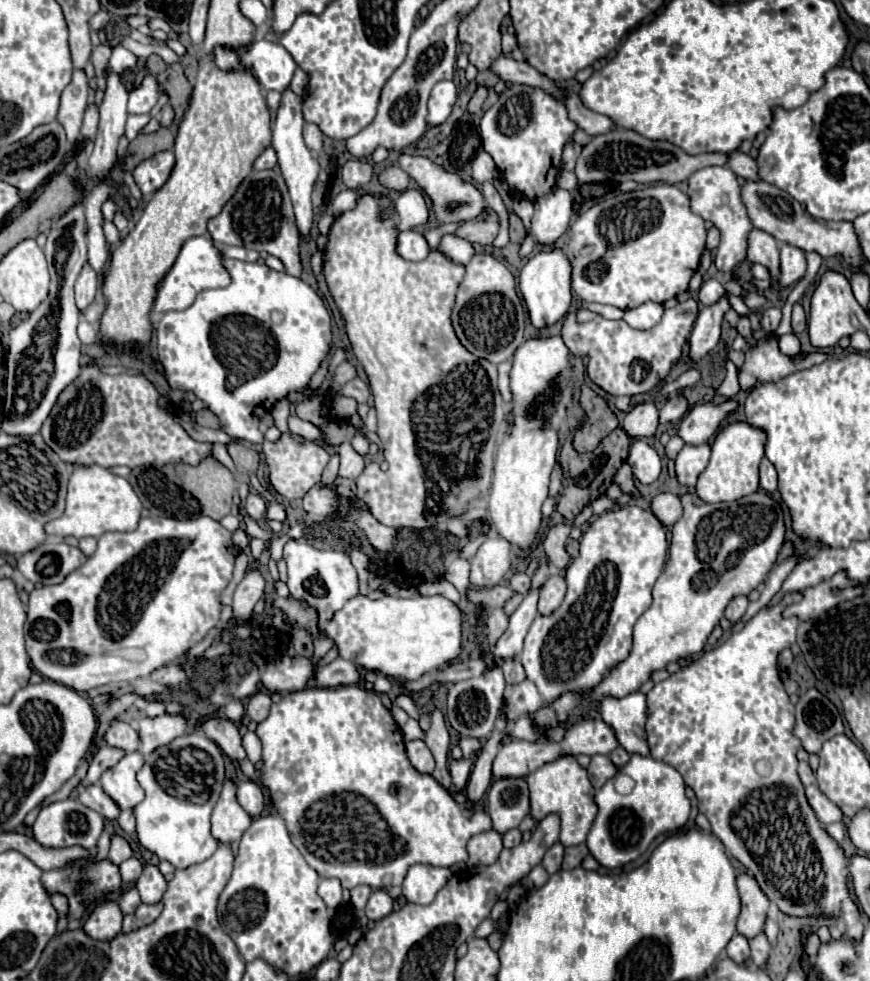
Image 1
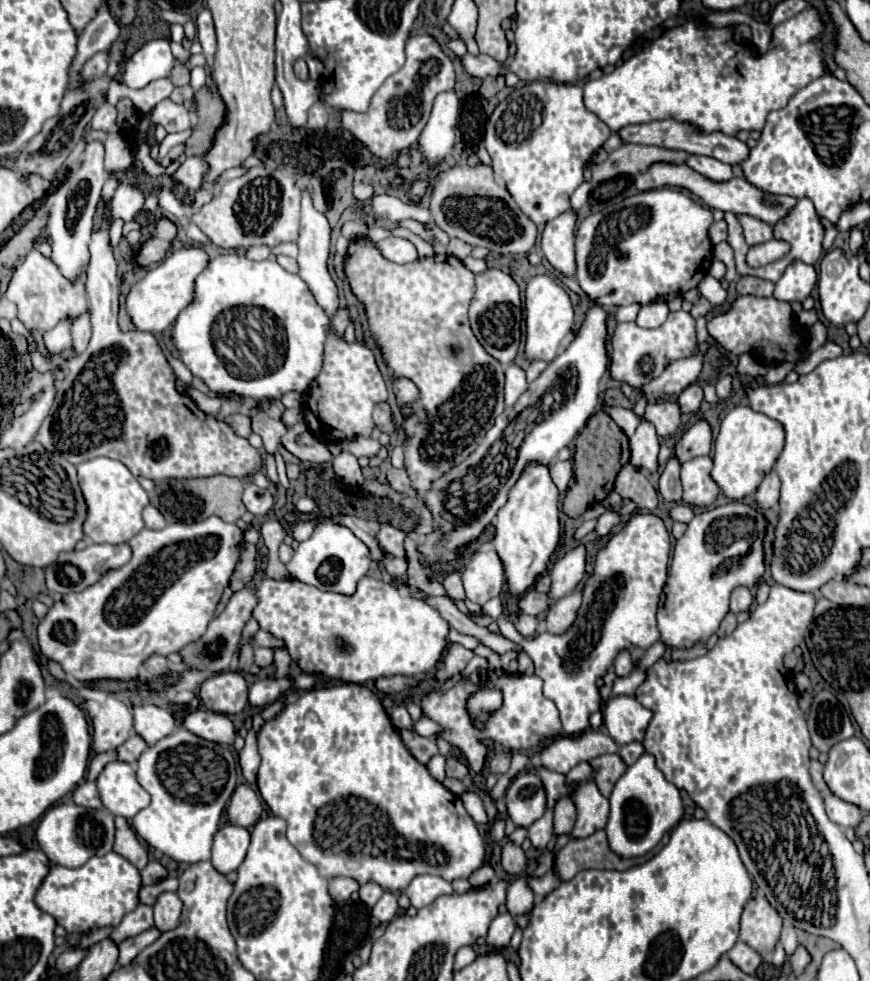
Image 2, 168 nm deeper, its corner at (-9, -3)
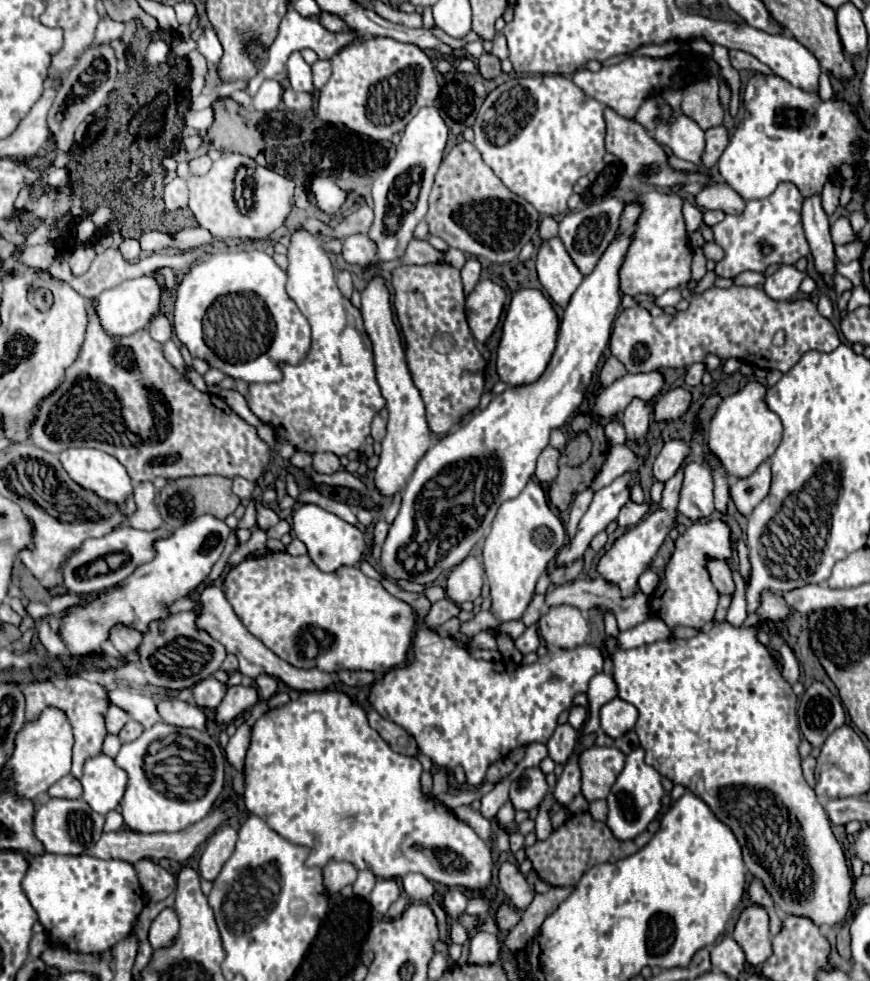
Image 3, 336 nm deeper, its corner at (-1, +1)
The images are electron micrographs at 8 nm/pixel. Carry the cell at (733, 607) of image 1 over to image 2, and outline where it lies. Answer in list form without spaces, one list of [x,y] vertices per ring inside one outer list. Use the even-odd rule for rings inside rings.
[[[746,587],[734,589],[732,601],[730,601],[730,611],[732,611],[734,615],[738,615],[738,613],[742,613],[742,611],[750,611],[752,605],[754,605],[754,595],[752,595],[750,589],[746,589]]]

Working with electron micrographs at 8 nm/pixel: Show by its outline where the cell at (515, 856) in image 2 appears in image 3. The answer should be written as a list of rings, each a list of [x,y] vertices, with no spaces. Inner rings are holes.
[[[502,863],[500,865],[500,873],[498,873],[498,881],[502,891],[506,893],[508,901],[518,909],[524,911],[532,899],[534,899],[534,891],[530,889],[526,877],[518,871],[516,865],[512,863]]]

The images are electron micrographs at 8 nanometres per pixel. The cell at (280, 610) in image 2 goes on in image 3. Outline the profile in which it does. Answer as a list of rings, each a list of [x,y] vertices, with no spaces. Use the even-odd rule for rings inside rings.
[[[270,551],[262,557],[246,557],[242,563],[230,567],[224,575],[222,589],[244,627],[280,659],[298,669],[318,667],[326,673],[340,669],[386,673],[406,661],[412,645],[416,625],[414,609],[406,601],[390,595],[380,581],[366,577],[358,567],[344,565],[336,573],[324,573],[312,565],[308,555],[294,557],[286,551]]]

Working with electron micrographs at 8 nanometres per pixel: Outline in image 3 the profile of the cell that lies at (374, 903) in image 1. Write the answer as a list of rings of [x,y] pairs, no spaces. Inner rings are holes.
[[[378,879],[376,887],[370,895],[370,903],[374,907],[374,911],[386,915],[388,907],[402,895],[400,885],[396,883],[396,879]]]

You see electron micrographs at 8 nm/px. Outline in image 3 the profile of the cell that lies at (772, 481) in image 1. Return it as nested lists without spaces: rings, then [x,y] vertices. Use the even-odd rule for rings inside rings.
[[[762,463],[752,475],[734,479],[730,487],[732,501],[740,515],[750,515],[752,509],[768,495],[770,491],[770,463]]]

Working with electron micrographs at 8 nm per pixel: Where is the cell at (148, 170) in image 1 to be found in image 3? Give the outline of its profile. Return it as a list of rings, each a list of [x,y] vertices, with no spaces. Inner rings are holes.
[[[202,155],[202,157],[190,161],[190,171],[192,171],[192,175],[204,175],[210,169],[210,165],[212,165],[212,159],[208,155]]]

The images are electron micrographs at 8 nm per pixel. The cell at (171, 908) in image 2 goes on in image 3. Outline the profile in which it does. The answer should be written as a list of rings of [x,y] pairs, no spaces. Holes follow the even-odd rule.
[[[170,907],[162,909],[162,913],[152,921],[148,931],[148,941],[152,949],[162,949],[164,945],[172,945],[172,941],[176,941],[178,937],[178,929],[180,929],[180,923],[174,909]]]

